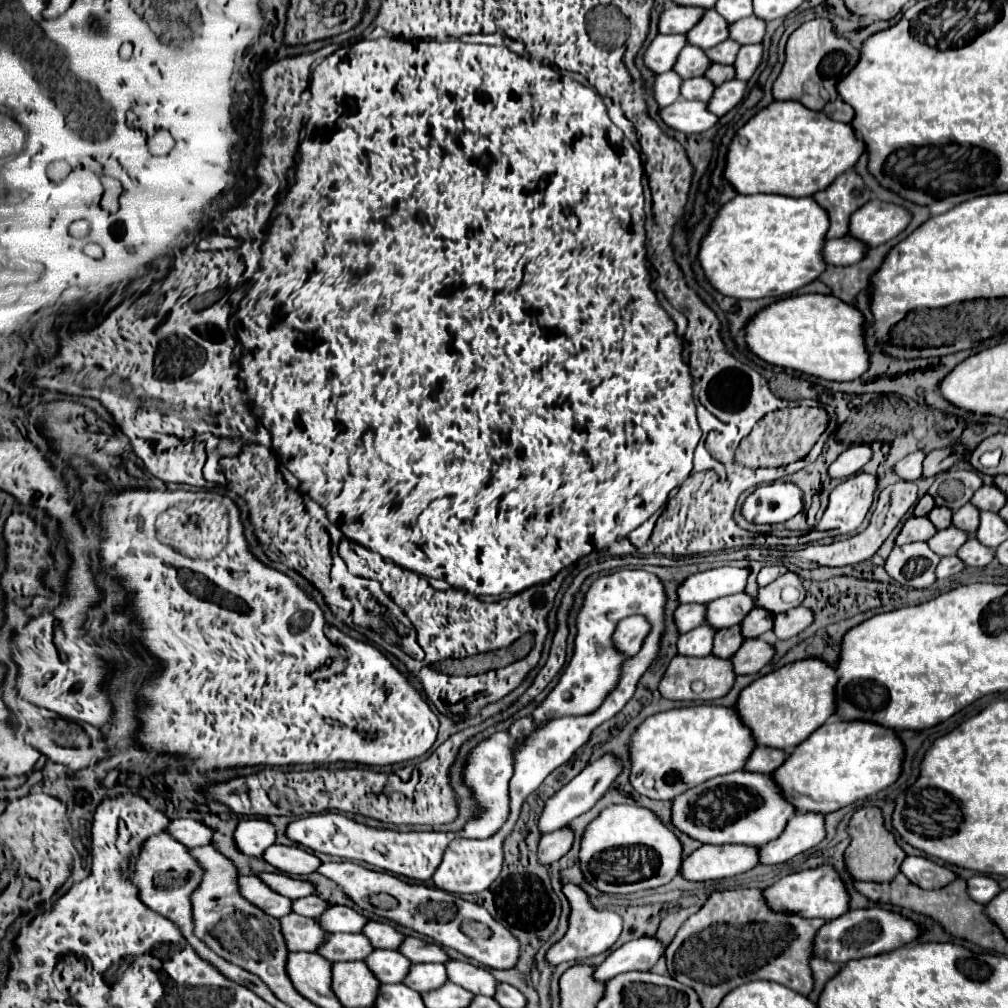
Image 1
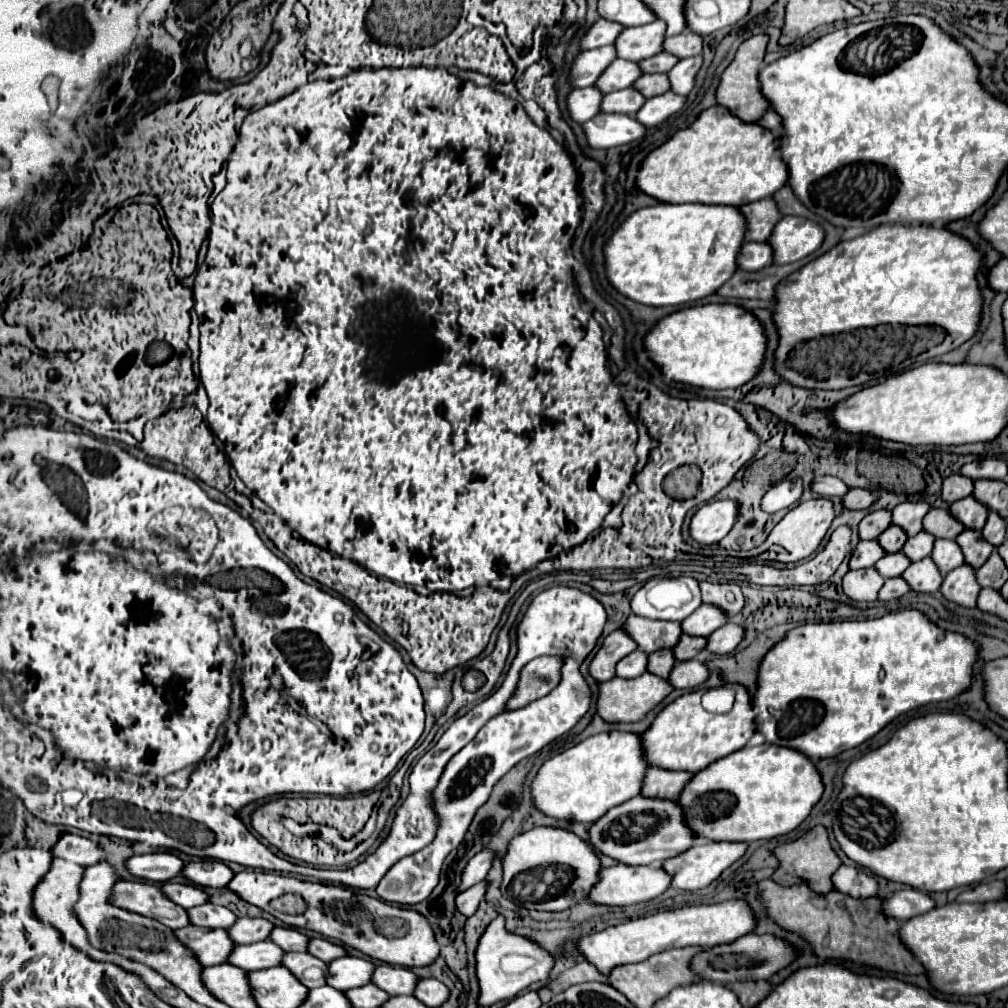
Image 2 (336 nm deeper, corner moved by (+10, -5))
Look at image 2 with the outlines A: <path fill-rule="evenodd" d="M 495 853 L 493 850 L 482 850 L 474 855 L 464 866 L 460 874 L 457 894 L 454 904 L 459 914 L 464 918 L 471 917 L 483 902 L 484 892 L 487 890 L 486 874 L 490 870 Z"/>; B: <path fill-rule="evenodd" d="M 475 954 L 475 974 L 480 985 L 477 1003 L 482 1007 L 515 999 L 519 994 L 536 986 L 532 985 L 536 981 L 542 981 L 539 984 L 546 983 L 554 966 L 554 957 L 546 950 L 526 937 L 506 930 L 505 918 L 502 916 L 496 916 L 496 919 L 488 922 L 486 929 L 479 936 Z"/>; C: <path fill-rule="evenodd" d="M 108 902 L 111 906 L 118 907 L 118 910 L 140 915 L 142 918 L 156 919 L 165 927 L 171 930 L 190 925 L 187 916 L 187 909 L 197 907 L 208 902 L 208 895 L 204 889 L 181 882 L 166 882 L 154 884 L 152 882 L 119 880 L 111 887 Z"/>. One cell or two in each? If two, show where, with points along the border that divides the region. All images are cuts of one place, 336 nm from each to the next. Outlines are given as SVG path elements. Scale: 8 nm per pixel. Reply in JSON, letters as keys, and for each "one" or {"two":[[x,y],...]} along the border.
{"A":{"two":[[484,880],[470,886],[457,893]]},"B":"one","C":{"two":[[160,884],[159,889],[164,894],[175,904],[186,909]]}}

